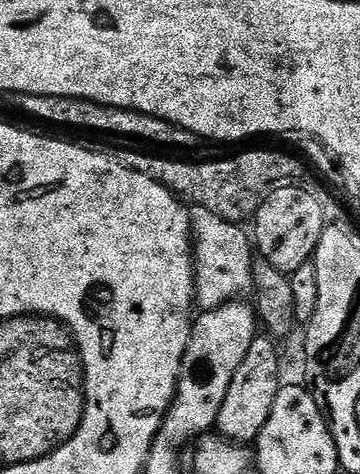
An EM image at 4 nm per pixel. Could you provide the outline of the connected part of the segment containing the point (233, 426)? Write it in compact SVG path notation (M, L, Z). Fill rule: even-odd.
M269 335L254 336L252 347L248 347L248 355L244 355L244 363L236 367L236 375L232 375L232 387L228 387L228 395L224 395L224 407L220 407L216 426L217 432L227 441L250 445L257 442L260 431L264 431L264 423L268 423L272 415L272 407L283 380L278 345L279 342Z

